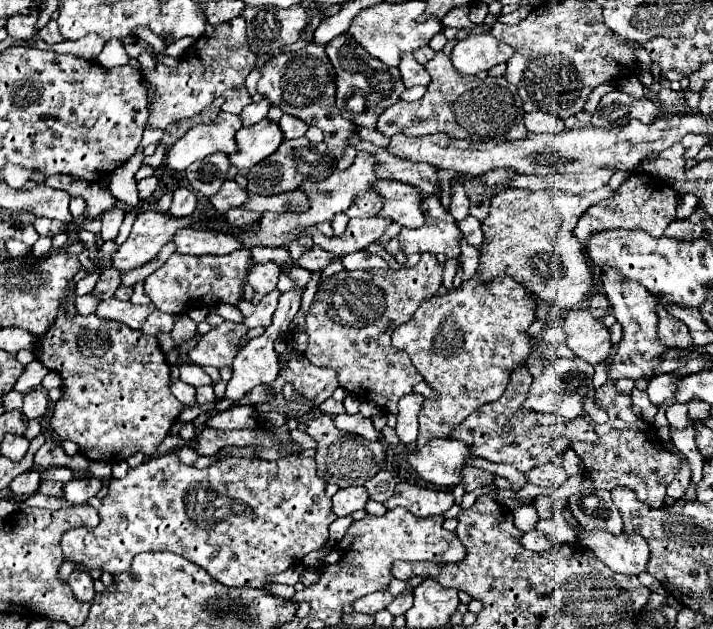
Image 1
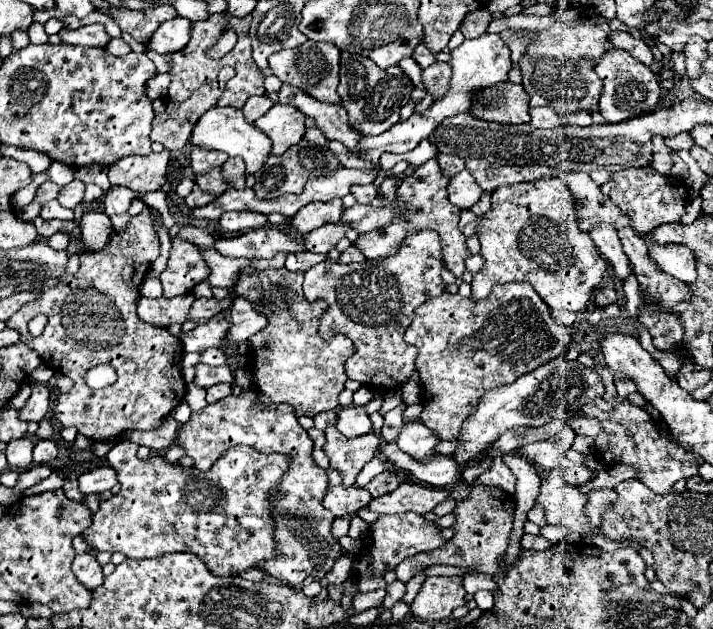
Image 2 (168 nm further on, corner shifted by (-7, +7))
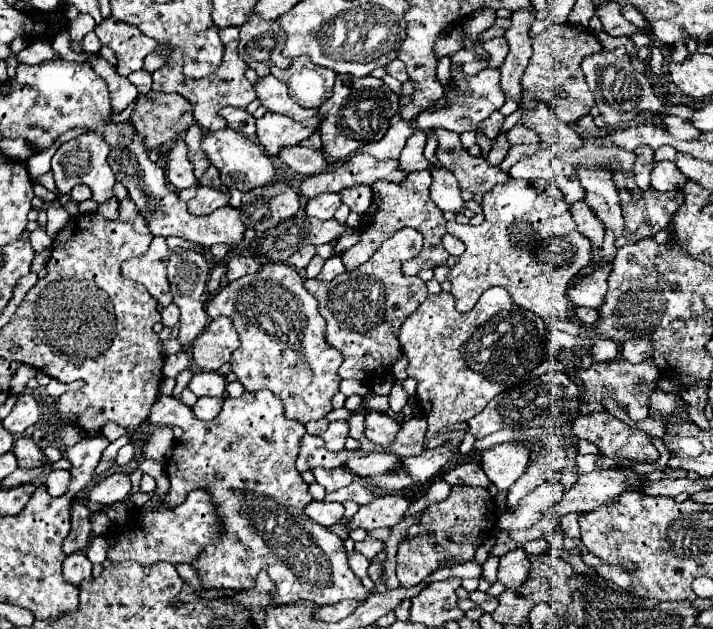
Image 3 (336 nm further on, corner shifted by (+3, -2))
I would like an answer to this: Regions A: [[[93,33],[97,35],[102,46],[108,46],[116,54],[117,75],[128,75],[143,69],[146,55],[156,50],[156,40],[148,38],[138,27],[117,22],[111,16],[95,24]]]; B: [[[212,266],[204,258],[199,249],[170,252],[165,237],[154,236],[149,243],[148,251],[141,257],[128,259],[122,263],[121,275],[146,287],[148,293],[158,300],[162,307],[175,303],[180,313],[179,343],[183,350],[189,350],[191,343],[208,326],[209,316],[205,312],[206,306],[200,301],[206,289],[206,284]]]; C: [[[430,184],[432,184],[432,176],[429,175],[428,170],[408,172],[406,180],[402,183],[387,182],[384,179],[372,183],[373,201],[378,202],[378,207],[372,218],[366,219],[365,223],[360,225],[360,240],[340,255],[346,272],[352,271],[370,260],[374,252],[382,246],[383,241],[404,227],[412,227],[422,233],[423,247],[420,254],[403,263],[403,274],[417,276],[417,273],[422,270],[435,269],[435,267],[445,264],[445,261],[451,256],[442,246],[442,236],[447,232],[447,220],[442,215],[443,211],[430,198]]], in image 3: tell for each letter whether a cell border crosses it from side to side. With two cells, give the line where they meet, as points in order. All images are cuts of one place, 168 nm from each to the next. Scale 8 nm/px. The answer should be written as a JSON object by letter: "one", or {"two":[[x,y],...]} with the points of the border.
{"A":"one","B":{"two":[[170,252],[168,254],[166,275],[169,283],[169,293],[173,301]]},"C":"one"}

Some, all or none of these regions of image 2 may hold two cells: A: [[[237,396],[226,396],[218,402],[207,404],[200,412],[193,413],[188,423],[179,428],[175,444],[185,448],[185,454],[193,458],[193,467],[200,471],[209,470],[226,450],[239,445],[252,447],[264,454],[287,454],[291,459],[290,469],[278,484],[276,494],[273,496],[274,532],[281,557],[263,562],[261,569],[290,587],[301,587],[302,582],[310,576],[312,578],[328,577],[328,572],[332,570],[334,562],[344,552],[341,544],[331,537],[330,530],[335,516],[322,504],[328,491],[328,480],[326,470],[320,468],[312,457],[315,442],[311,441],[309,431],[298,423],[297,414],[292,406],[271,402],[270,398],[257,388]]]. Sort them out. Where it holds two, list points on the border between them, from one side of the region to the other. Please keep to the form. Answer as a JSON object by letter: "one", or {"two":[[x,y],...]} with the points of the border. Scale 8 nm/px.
{"A":"one"}

